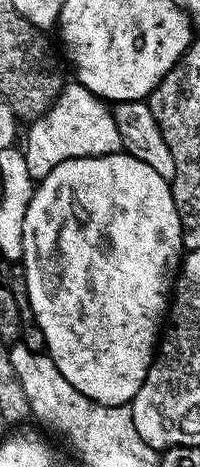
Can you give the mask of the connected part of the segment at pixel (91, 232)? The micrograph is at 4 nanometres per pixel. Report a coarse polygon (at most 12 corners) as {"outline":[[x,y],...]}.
{"outline":[[67,159],[23,219],[75,391],[129,405],[182,256],[170,182]]}

